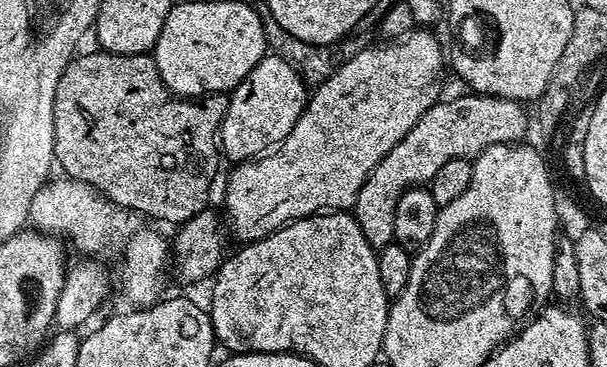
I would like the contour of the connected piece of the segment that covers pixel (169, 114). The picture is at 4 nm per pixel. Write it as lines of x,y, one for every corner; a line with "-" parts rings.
101,48
95,49
95,54
79,53
66,65
54,93
54,160
61,173
77,182
88,184
98,191
108,202
131,211
139,216
158,222
174,222
181,224
202,210
207,209
210,198
210,185
218,174
218,158
220,159
220,139
218,129
222,126
224,112
228,112
229,97
226,94
208,94
201,100
180,98
170,93
170,89
162,82
160,72
156,68
150,54
110,54

